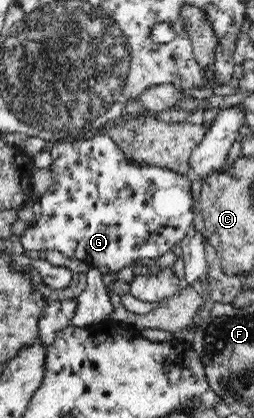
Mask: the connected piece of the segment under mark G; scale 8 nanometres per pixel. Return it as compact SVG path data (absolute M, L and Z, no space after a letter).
M104 132L94 134L91 139L81 137L75 143L51 140L56 143L50 152L53 161L54 181L40 197L42 214L33 224L17 233L19 242L25 250L58 250L66 257L94 264L100 268L129 270L134 262L144 259L158 259L178 244L193 227L194 197L191 182L195 176L180 174L158 166L139 166L133 164L122 150Z

